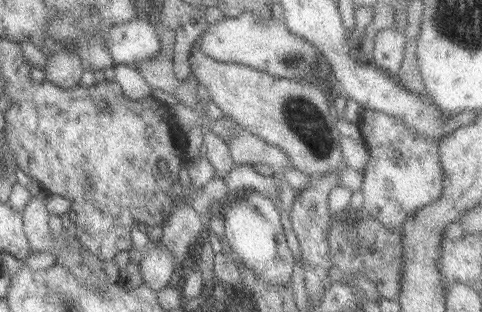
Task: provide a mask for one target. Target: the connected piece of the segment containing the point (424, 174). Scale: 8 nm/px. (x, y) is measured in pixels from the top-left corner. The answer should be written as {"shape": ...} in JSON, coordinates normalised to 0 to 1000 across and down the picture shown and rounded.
{"shape":[[[753,349],[741,378],[761,513],[751,545],[747,679],[763,686],[799,737],[826,737],[844,696],[902,647],[917,606],[917,545],[907,455],[844,410],[830,378]]]}

